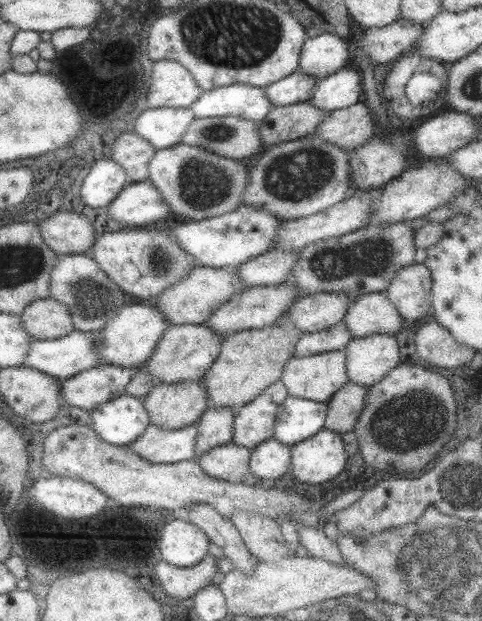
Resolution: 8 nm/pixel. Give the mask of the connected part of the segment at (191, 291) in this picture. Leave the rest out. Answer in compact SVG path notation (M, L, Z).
M196 265L176 285L154 297L152 305L167 317L170 324L204 324L208 321L210 314L219 308L219 305L226 303L230 297L242 291L244 287L245 283L233 269Z

